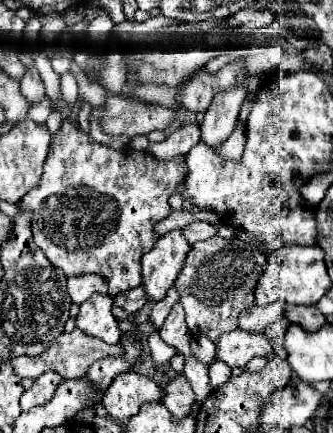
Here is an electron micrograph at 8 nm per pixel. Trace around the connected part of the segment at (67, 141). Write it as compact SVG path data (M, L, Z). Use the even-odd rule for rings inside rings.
M70 121L54 135L52 153L44 161L44 173L40 185L22 197L22 209L32 211L32 233L34 243L44 251L48 261L62 269L68 277L98 273L108 283L108 297L116 297L128 289L142 283L140 259L154 247L158 237L154 235L154 225L166 219L172 209L168 205L170 195L188 175L186 157L174 157L170 161L160 161L152 153L112 149L94 143L86 133L74 127Z

